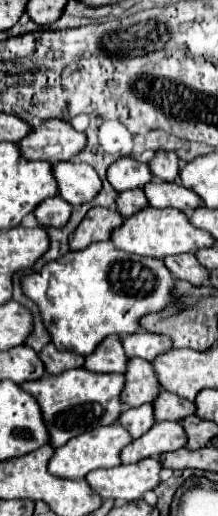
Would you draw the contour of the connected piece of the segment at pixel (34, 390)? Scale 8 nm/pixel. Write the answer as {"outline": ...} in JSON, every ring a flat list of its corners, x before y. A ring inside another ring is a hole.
{"outline":[[80,367,64,371,62,375,48,375,44,379,22,383,20,387,38,401,52,447,62,447,62,443,84,431,114,423,122,411,120,391,124,387,124,375,98,375]]}

